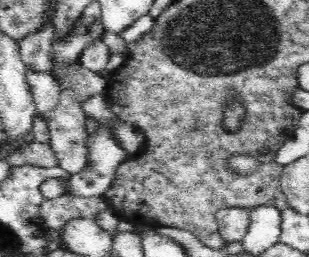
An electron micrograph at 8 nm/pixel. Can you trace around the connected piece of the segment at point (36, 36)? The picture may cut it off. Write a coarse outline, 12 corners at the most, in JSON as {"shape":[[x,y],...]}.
{"shape":[[54,25],[17,41],[27,67],[50,73]]}

